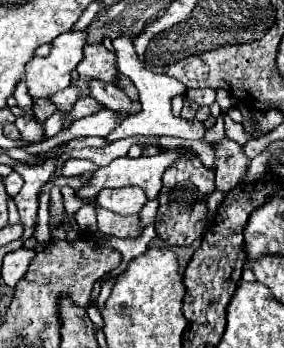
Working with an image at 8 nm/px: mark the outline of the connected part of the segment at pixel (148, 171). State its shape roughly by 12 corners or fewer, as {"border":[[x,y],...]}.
{"border":[[183,150],[149,158],[117,158],[91,176],[77,196],[93,198],[101,188],[141,186],[157,198],[161,176]]}

